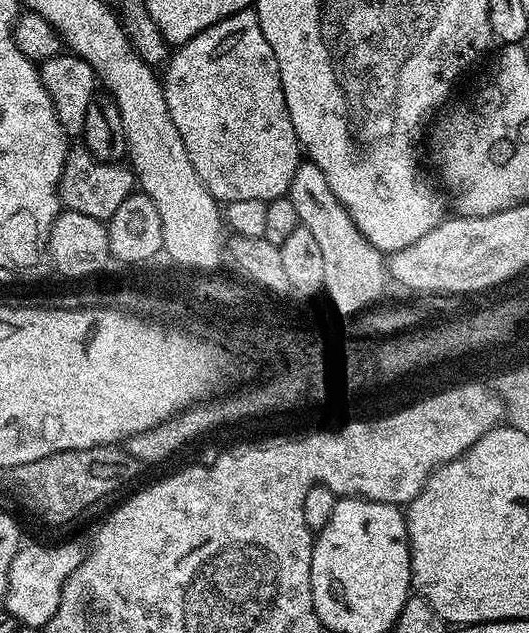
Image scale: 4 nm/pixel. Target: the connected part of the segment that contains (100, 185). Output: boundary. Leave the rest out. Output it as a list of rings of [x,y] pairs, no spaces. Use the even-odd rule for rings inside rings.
[[[84,146],[70,147],[65,155],[63,174],[59,178],[57,196],[61,199],[62,209],[87,214],[87,218],[107,222],[119,210],[123,198],[135,190],[133,169],[121,162],[109,163],[97,160]]]

